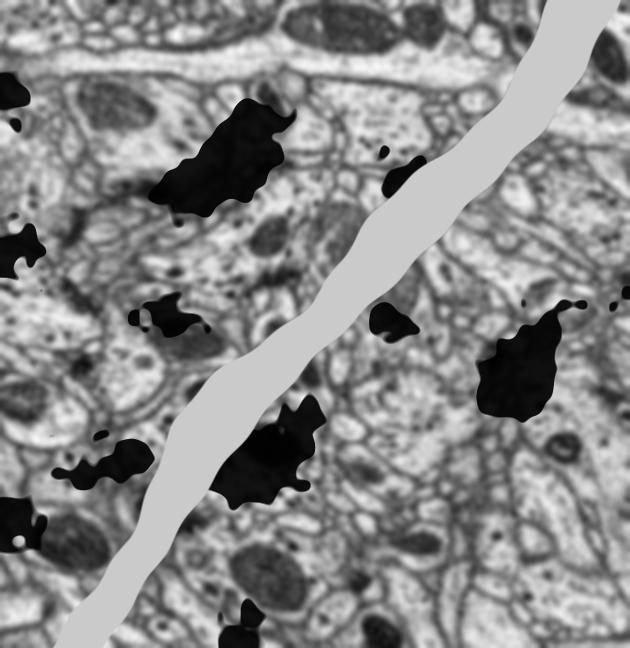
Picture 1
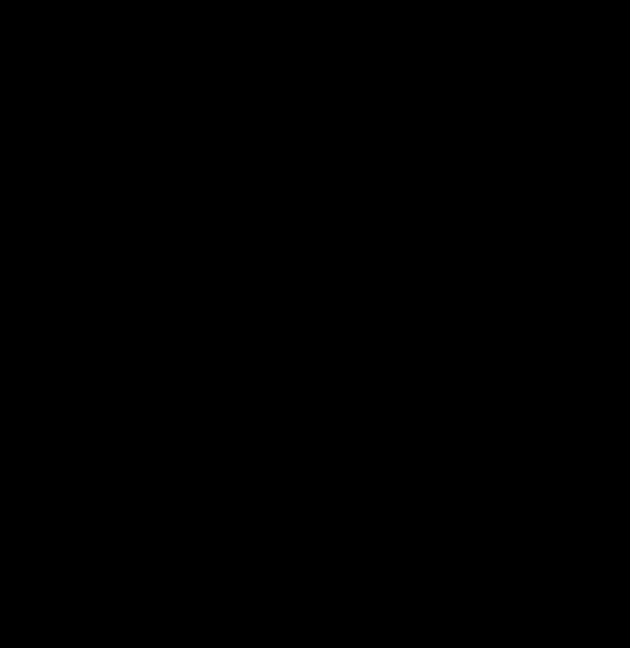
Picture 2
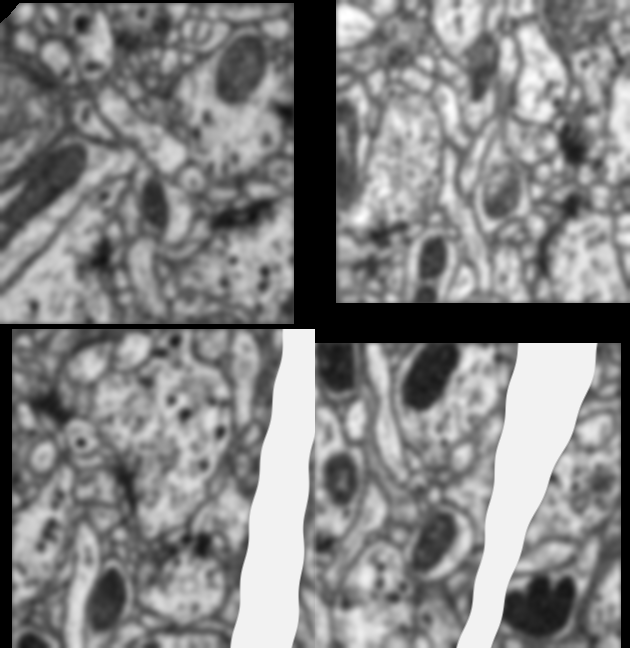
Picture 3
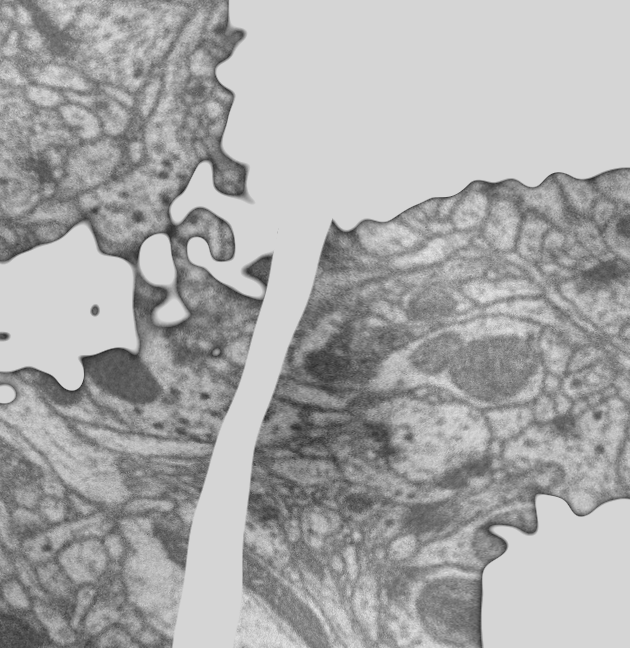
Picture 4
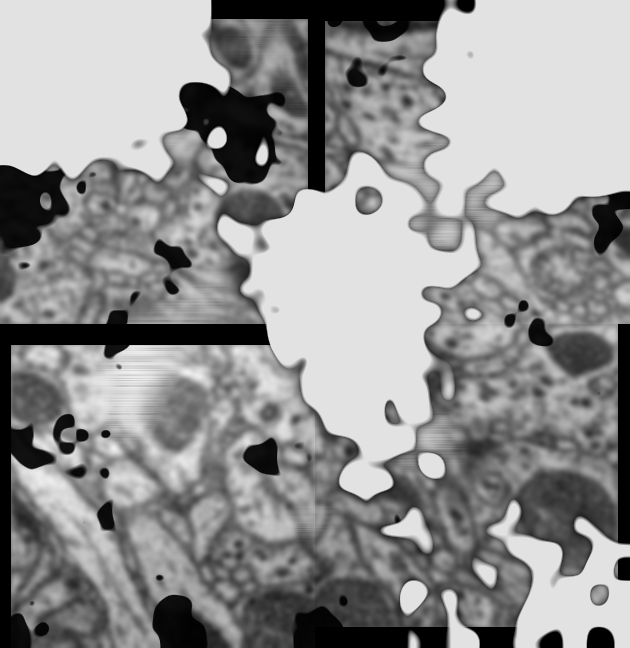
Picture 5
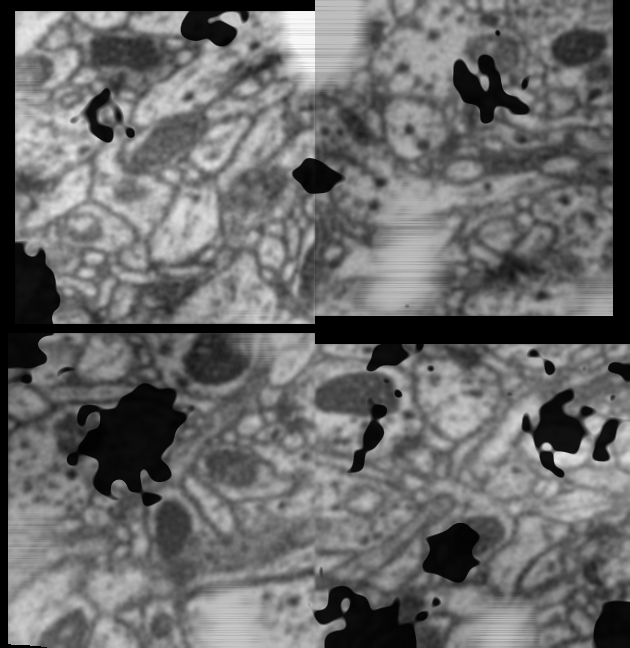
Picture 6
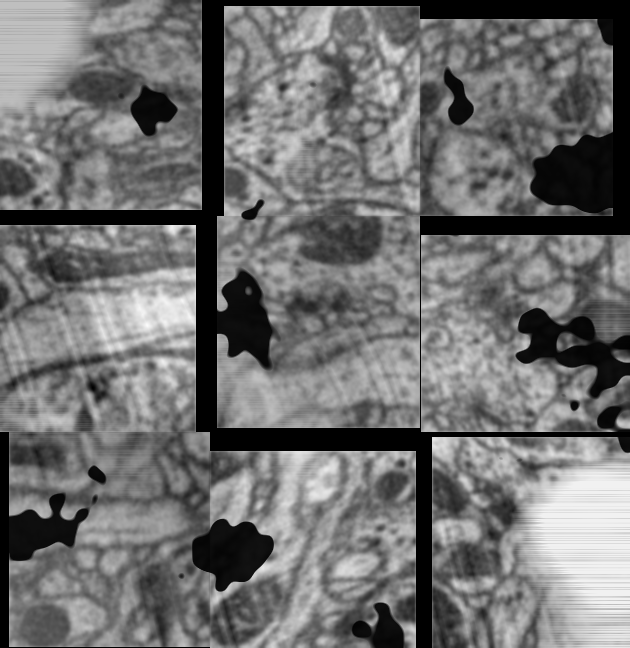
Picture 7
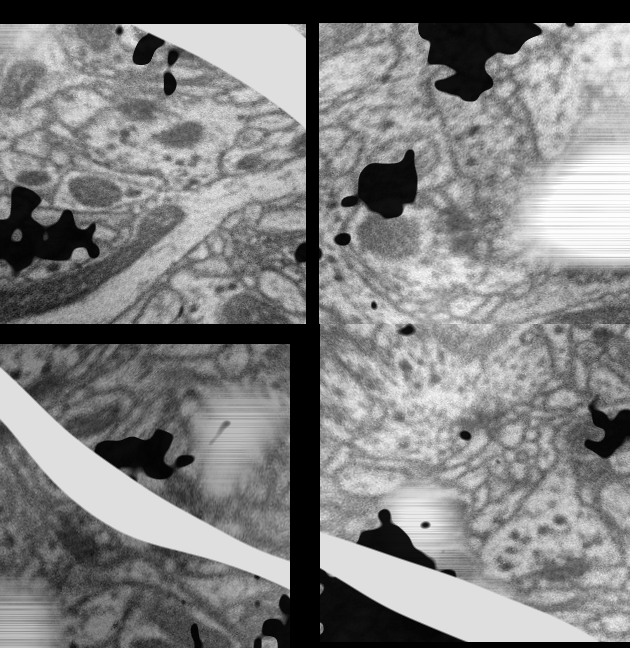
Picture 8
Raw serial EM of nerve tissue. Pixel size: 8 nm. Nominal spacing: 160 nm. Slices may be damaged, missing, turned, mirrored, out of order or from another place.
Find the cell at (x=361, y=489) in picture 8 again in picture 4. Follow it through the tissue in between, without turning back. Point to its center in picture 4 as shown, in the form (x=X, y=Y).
(x=378, y=232)

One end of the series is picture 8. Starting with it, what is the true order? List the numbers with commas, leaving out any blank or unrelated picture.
8, 4, 7, 6, 3, 1, 5

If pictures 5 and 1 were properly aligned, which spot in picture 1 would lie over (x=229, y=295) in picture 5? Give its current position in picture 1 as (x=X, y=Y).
(x=218, y=310)

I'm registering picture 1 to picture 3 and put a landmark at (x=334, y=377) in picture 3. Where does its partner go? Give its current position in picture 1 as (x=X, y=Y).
(x=320, y=372)

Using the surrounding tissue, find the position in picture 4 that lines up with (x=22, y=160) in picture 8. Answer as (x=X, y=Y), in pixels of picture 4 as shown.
(x=321, y=464)

